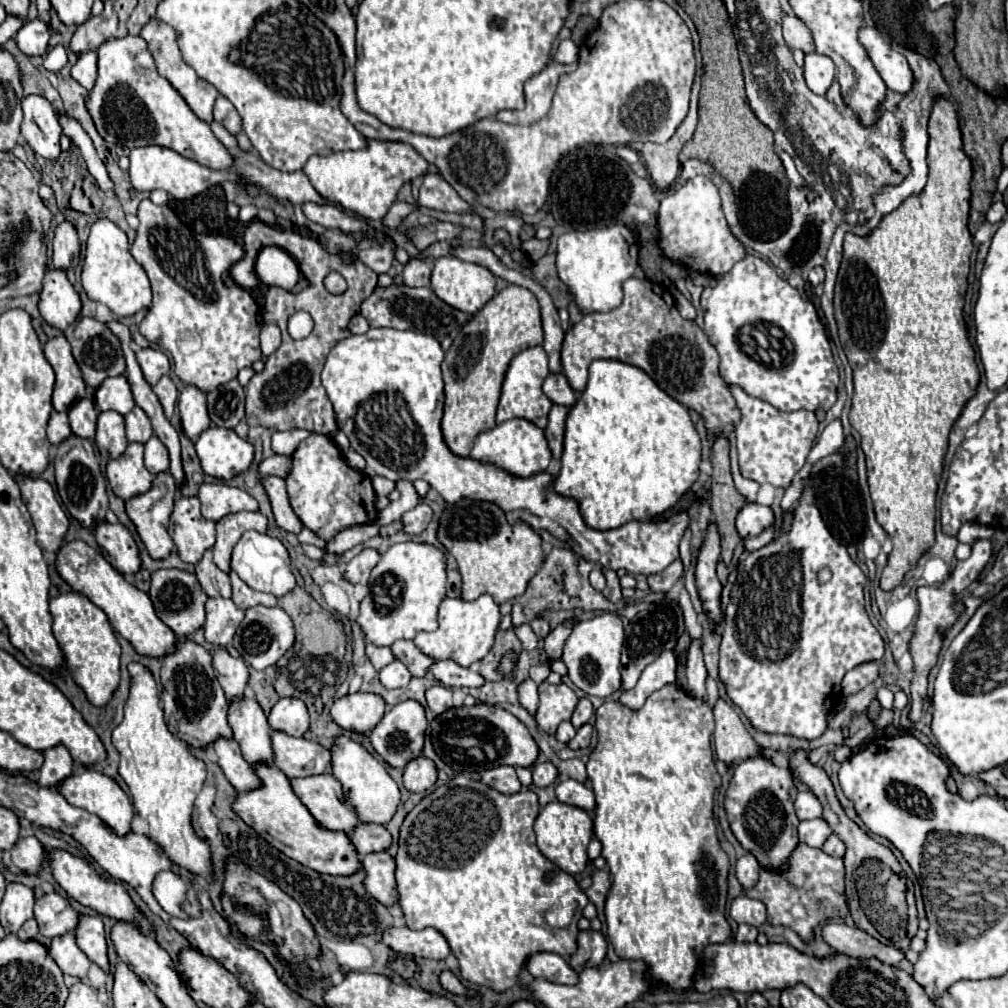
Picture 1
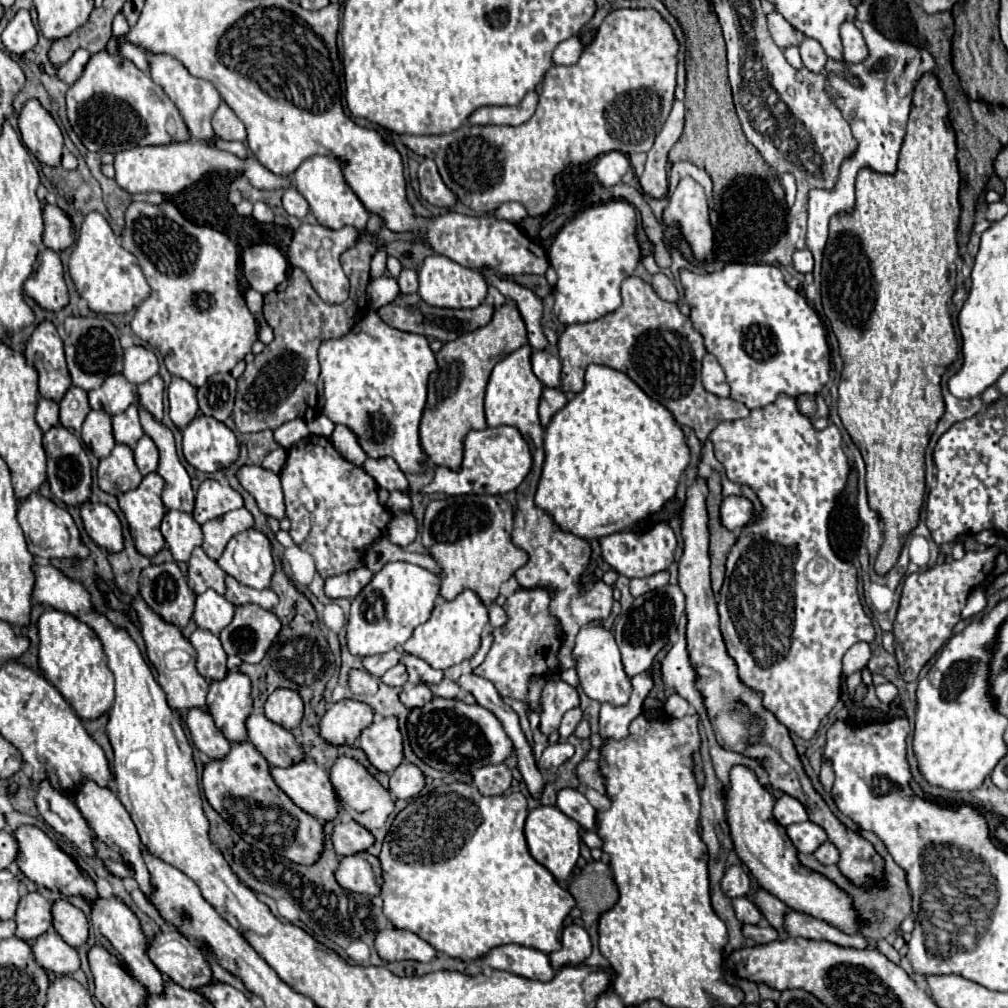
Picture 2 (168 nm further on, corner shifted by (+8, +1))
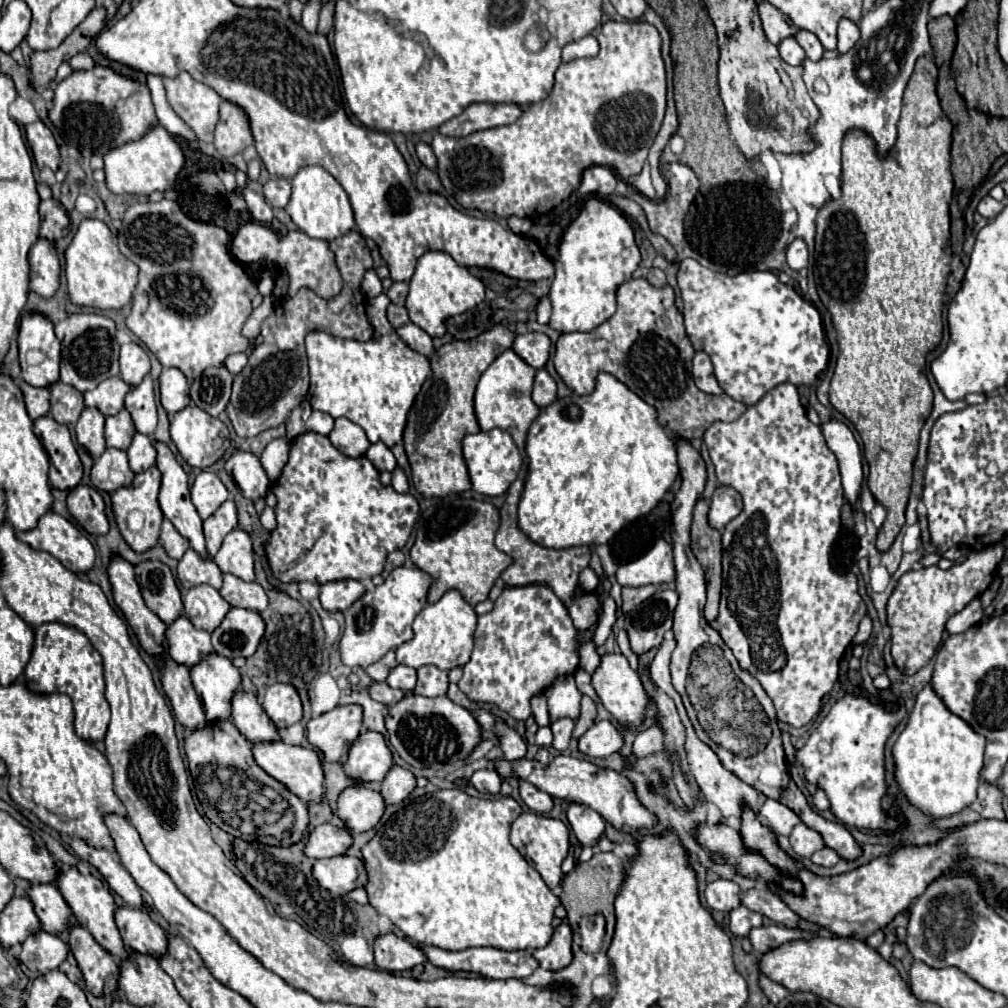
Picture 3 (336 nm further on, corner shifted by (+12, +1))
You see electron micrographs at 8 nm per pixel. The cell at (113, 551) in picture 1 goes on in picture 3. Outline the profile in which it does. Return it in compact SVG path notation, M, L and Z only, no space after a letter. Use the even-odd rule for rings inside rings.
M76 486L68 494L68 512L88 534L108 534L110 524L106 516L106 504L96 488Z

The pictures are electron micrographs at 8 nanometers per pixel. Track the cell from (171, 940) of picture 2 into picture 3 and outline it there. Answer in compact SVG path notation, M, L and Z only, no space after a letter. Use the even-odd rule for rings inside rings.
M118 908L116 924L120 928L124 944L134 948L138 954L162 958L168 952L166 930L160 924L152 922L146 912L132 908Z

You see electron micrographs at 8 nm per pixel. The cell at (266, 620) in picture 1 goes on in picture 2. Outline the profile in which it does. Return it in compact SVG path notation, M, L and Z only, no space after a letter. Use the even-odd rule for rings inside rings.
M256 604L236 608L234 620L220 632L226 654L236 654L242 662L258 664L280 632L280 620L274 612Z

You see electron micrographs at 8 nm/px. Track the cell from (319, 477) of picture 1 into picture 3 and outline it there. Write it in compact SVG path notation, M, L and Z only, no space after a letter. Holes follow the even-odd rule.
M306 432L294 438L290 458L280 478L274 482L274 494L278 500L278 528L270 534L270 540L266 544L268 562L274 576L282 582L310 580L324 584L330 580L346 578L366 580L374 574L380 574L386 562L386 554L406 544L418 518L418 502L412 494L398 494L392 486L384 488L378 478L380 474L366 456L348 458L340 454L322 434Z

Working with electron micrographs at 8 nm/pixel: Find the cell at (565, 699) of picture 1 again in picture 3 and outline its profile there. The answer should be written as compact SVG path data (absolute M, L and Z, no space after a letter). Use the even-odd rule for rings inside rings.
M560 676L550 684L550 688L544 690L548 698L548 710L550 710L550 720L556 722L564 716L576 720L580 716L580 698L582 694L578 692L574 678L572 676Z

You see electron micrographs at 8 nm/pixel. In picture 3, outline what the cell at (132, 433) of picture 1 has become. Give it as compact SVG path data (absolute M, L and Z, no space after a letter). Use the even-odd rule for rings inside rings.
M120 410L118 414L106 418L106 446L128 450L134 434L136 428L128 410Z

